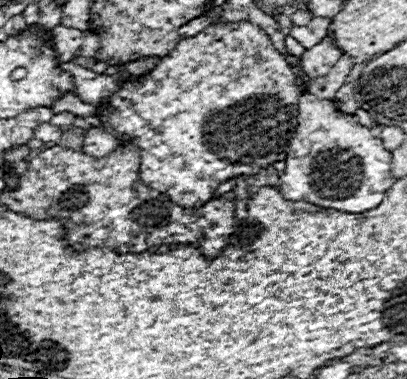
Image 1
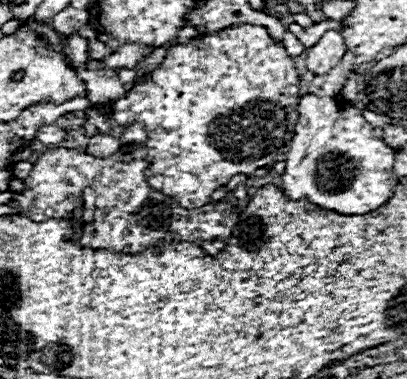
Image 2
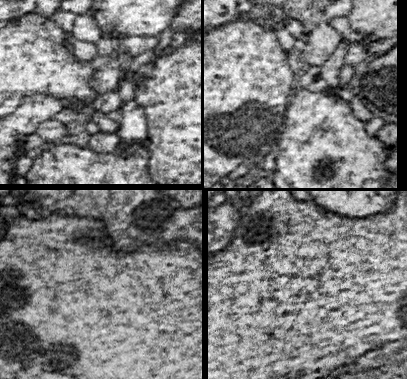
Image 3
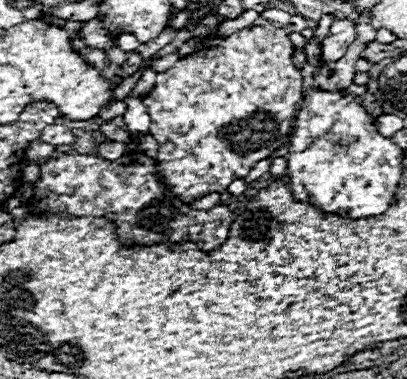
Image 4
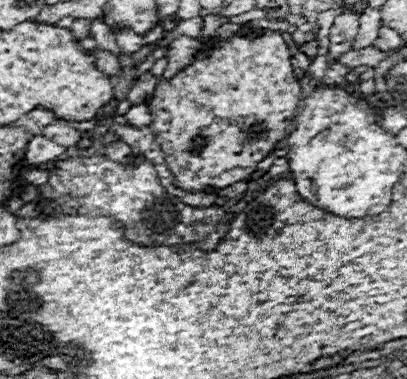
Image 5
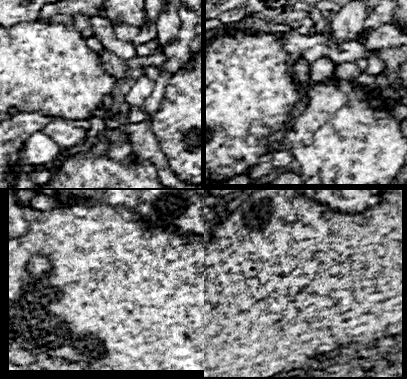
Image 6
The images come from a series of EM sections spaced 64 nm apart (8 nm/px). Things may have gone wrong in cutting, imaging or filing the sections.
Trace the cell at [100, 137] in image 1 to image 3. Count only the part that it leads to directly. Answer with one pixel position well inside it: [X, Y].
[103, 143]

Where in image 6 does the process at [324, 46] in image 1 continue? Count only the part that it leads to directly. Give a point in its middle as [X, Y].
[348, 23]

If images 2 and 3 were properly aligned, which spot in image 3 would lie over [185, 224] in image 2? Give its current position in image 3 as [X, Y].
[183, 224]

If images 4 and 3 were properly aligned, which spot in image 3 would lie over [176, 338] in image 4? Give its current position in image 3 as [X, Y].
[174, 338]

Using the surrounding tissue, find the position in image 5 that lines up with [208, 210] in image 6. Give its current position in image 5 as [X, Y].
[213, 213]

